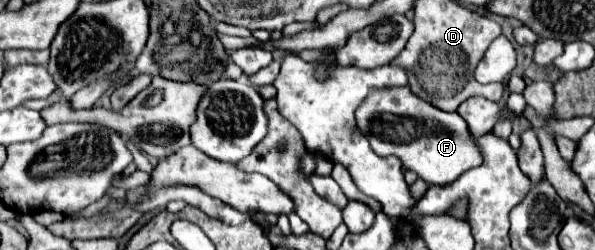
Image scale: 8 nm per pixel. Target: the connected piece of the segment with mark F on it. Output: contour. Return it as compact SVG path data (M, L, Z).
M408 86L372 92L356 110L356 120L376 154L398 156L404 168L416 172L426 184L452 184L466 170L482 164L482 152L468 132L466 120L458 112L450 114L420 100Z

